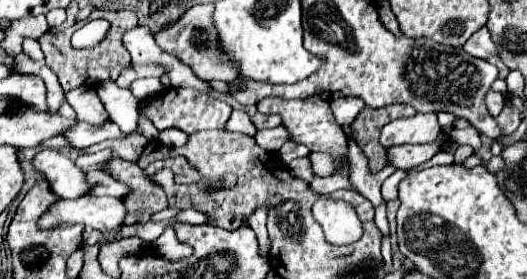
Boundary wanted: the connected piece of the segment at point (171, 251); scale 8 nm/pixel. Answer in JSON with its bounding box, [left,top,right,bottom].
[153,228,191,260]

